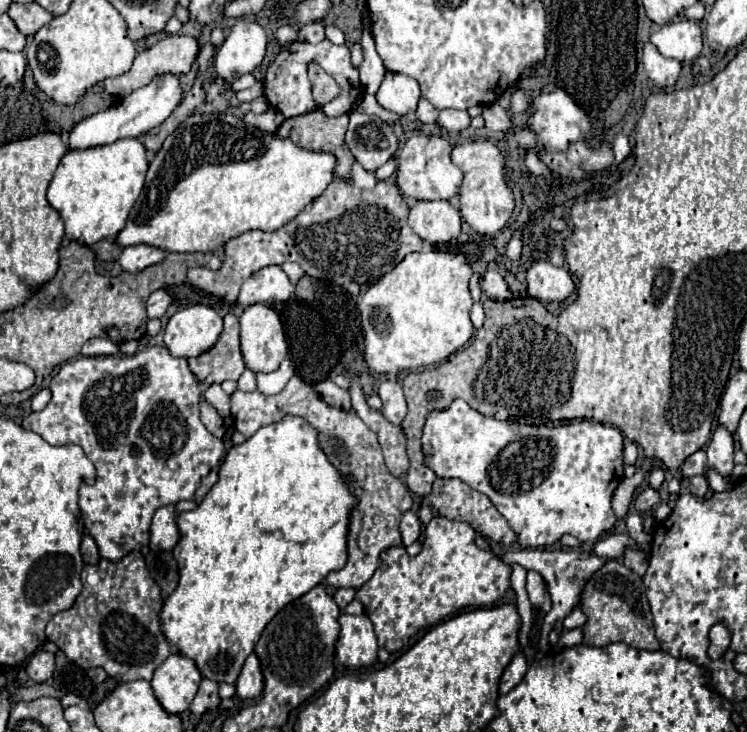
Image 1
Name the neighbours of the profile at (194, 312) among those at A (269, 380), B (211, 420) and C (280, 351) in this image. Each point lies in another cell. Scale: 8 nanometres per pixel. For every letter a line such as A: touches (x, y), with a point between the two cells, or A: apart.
A: apart
B: apart
C: apart

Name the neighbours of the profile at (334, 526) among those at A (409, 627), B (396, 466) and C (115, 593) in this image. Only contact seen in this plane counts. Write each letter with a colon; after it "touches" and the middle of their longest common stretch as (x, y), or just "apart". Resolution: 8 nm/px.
A: apart
B: apart
C: touches (161, 628)

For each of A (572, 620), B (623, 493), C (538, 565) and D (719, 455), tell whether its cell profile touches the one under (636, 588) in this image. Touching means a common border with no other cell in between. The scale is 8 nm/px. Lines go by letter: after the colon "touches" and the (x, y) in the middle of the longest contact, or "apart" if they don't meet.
A: touches (584, 614)
B: apart
C: touches (587, 582)
D: apart

